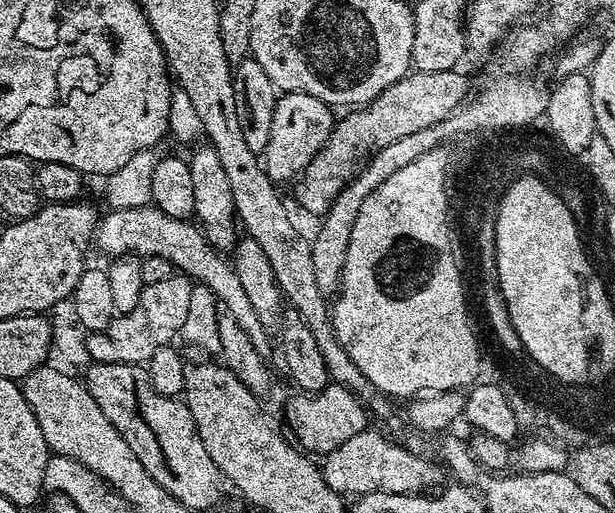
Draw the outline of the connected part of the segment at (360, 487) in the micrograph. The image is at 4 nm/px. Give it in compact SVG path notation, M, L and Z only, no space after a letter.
M374 428L357 432L335 450L327 452L322 459L321 469L329 488L344 496L362 496L373 492L390 494L435 492L444 485L443 478L445 479L444 467L438 461L430 462L429 459L406 450L401 443L378 434Z

